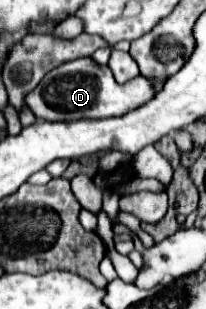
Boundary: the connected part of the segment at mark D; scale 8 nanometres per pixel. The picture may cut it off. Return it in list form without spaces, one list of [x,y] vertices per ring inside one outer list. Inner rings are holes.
[[[78,58],[64,62],[42,78],[42,82],[26,96],[26,104],[32,108],[36,118],[60,122],[80,118],[112,118],[122,116],[154,98],[154,86],[146,78],[138,76],[132,82],[118,84],[108,66],[96,64],[92,58]]]

